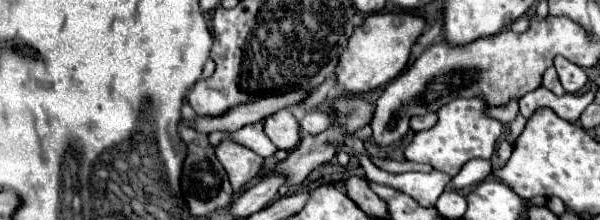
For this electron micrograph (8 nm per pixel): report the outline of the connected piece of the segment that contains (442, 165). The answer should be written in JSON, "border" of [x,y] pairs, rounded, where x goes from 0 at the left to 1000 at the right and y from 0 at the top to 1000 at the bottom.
{"border":[[[800,436],[790,445],[760,445],[750,473],[740,473],[730,491],[730,555],[713,582],[700,591],[690,609],[687,655],[680,655],[680,682],[673,691],[677,727],[683,736],[700,736],[700,745],[717,745],[720,764],[740,782],[740,791],[763,791],[770,745],[777,745],[787,718],[817,718],[827,682],[827,655],[847,618],[860,636],[867,600],[873,591],[877,536],[863,509],[860,536],[847,564],[837,564],[833,545],[823,545],[810,518],[813,473]]]}

